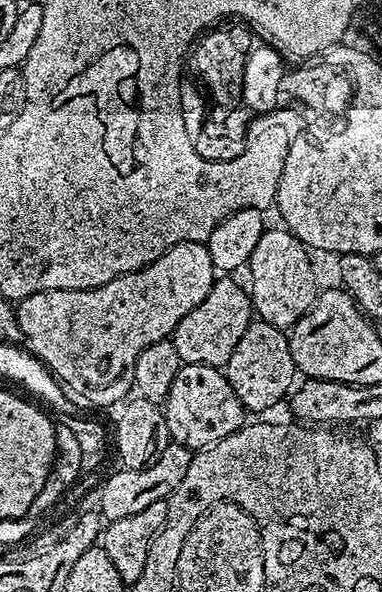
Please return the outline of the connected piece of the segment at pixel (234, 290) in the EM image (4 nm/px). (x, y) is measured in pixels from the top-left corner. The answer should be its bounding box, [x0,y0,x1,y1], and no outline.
[173,278,252,366]

